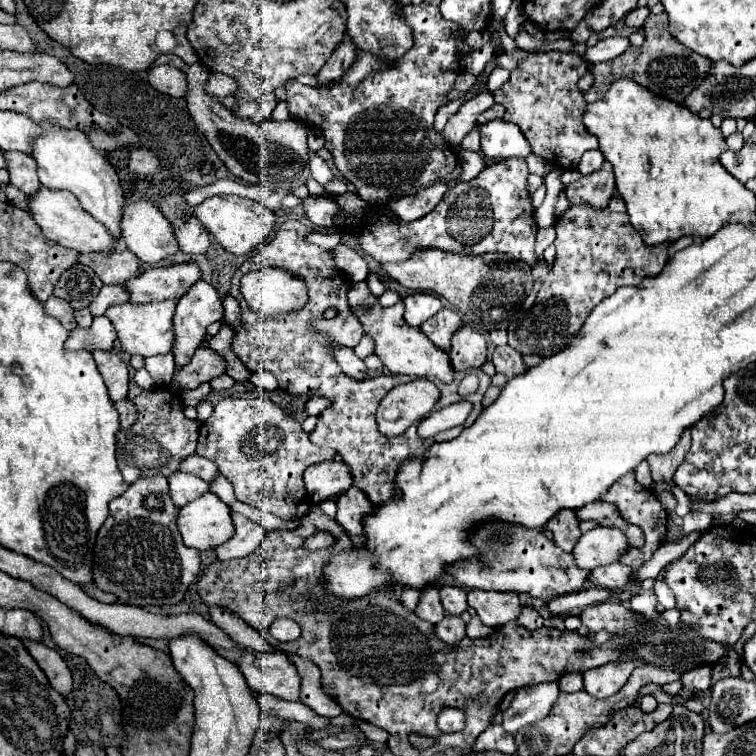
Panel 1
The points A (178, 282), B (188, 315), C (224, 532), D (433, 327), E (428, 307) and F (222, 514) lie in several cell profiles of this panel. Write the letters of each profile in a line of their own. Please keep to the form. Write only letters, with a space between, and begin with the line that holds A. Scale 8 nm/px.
A
B
C F
D
E

